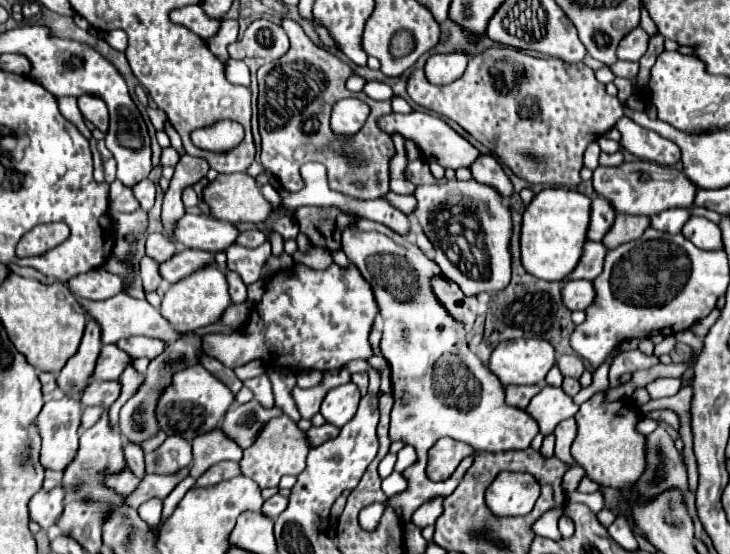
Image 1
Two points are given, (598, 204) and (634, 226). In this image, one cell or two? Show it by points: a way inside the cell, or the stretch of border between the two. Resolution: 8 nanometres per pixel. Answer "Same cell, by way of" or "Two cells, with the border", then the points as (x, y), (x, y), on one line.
Two cells, with the border (603, 242), (603, 238), (606, 236), (606, 233), (608, 233), (608, 231), (612, 228), (615, 218), (617, 217), (617, 214)

